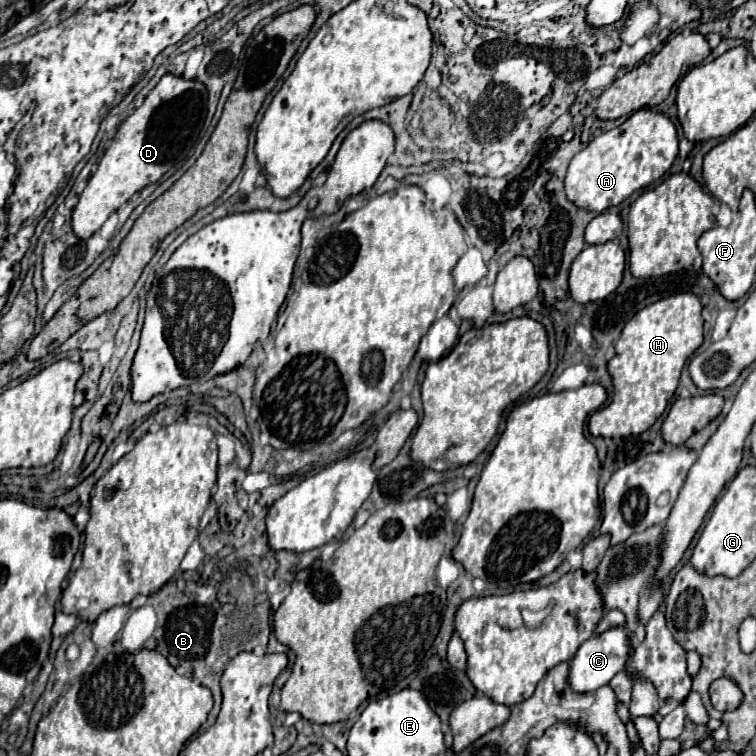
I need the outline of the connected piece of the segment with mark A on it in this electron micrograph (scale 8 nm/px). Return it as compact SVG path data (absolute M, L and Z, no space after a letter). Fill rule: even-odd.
M640 108L620 128L596 136L572 158L566 174L566 196L576 206L600 214L662 178L676 156L678 134L672 120L652 108Z

